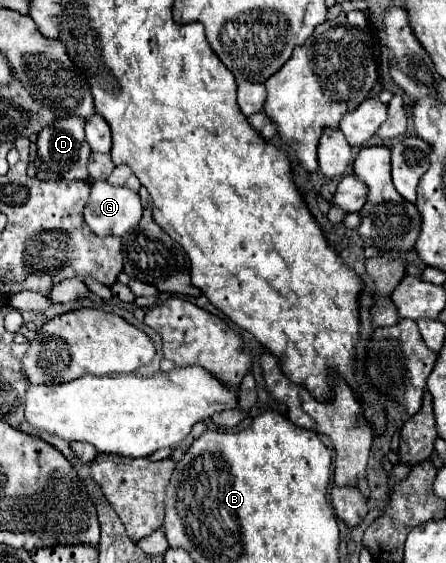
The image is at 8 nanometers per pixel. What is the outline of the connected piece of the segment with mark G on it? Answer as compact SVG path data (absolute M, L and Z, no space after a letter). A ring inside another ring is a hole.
M103 179L91 183L91 195L85 205L85 223L99 235L121 237L141 219L139 195L131 189L111 185Z

